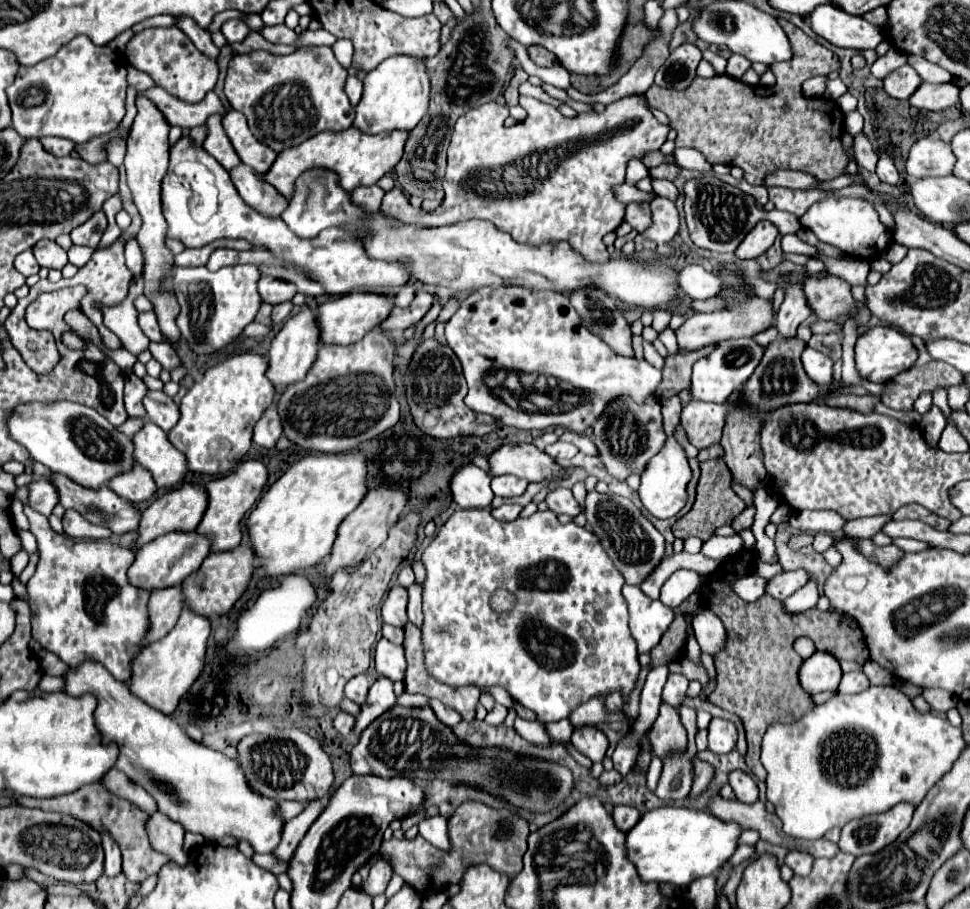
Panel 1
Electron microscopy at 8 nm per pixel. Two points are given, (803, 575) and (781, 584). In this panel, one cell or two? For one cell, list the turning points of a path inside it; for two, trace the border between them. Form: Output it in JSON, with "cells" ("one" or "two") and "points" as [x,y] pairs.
{"cells":"one","points":[[792,579]]}

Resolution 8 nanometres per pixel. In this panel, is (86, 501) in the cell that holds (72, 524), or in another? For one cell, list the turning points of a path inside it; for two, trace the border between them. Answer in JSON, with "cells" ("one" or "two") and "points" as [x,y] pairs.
{"cells":"two","points":[[66,509],[80,512],[85,520],[93,524],[106,526],[111,530],[113,537]]}

